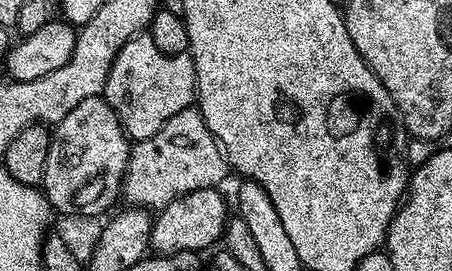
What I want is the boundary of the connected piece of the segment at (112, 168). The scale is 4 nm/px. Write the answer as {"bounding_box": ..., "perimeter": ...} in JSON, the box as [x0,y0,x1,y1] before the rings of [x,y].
{"bounding_box":[42,96,130,217],"perimeter":[[[100,96],[86,98],[66,114],[51,129],[52,141],[46,154],[42,191],[60,216],[82,214],[99,217],[115,200],[119,201],[124,186],[124,171],[128,165],[130,141],[120,124],[118,114]]]}

